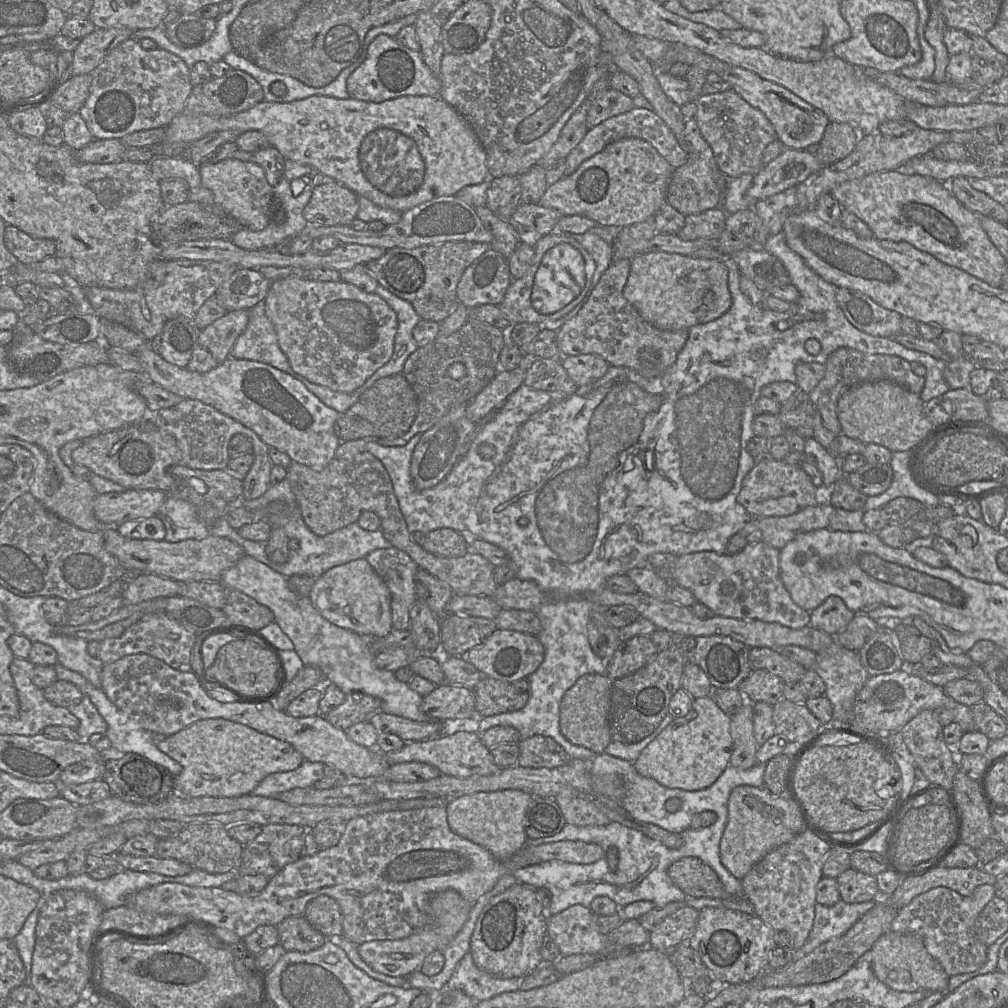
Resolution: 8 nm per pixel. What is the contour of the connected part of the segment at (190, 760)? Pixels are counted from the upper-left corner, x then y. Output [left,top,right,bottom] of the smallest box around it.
[157,718,304,797]

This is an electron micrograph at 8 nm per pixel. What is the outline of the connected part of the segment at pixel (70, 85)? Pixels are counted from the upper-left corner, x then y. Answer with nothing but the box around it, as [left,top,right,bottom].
[50,74,91,115]

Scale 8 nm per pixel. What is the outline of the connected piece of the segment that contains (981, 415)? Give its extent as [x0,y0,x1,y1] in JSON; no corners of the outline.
[943,388,989,424]

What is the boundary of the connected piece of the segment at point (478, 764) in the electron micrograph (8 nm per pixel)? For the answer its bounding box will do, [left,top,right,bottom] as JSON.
[384,731,502,778]

